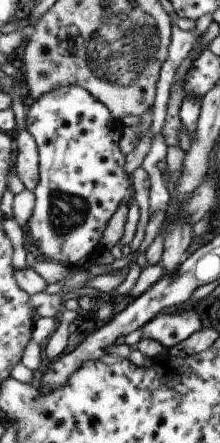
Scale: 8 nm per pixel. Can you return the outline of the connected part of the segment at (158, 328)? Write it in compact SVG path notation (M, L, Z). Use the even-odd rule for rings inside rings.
M190 307L161 312L142 329L143 339L154 339L164 348L174 347L186 341L202 329L199 312Z

